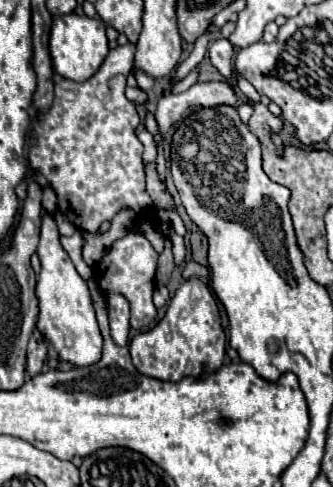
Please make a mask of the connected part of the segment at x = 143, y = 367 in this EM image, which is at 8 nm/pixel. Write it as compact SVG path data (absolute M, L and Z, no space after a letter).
M198 278L186 280L172 296L166 316L156 324L156 328L136 334L128 348L140 374L164 382L178 382L184 376L200 378L202 374L216 372L226 356L226 336L218 304L208 286Z

